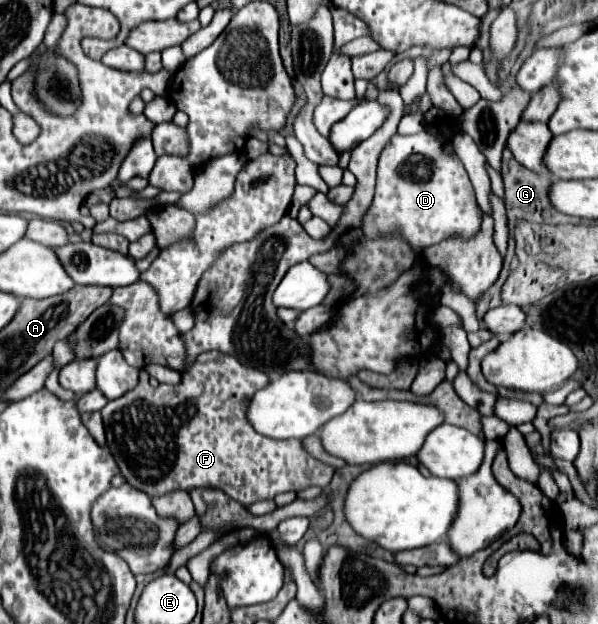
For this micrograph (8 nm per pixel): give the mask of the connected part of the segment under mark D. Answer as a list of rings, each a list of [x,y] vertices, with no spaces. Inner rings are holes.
[[[395,133],[379,155],[377,189],[361,221],[363,233],[367,237],[377,237],[399,229],[403,237],[421,251],[455,233],[473,235],[479,223],[481,211],[475,203],[469,175],[455,155],[445,155],[443,141],[429,133]]]

